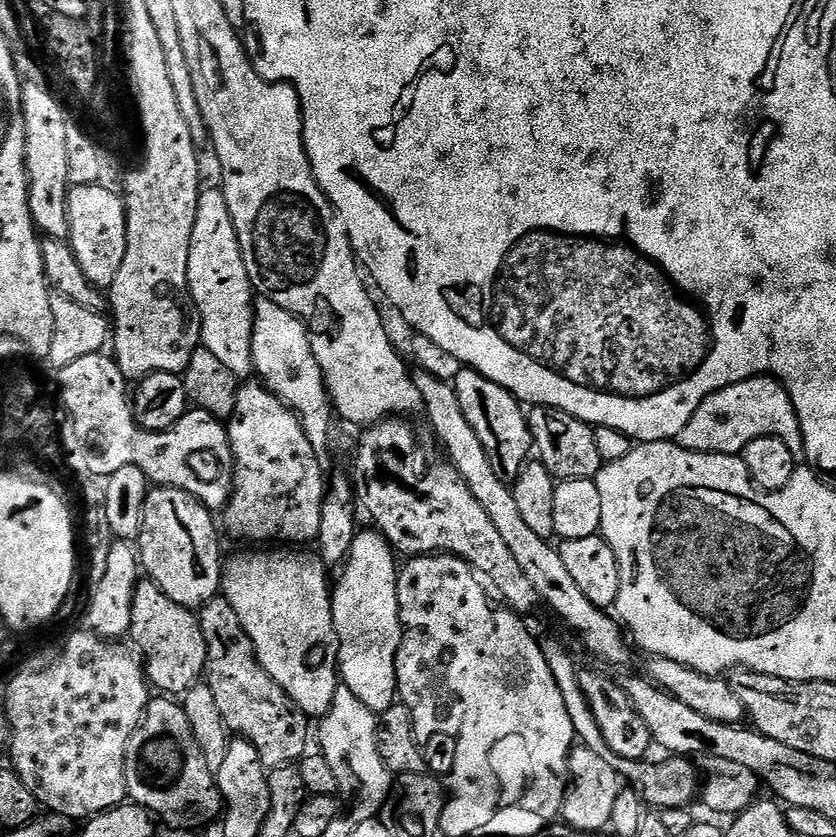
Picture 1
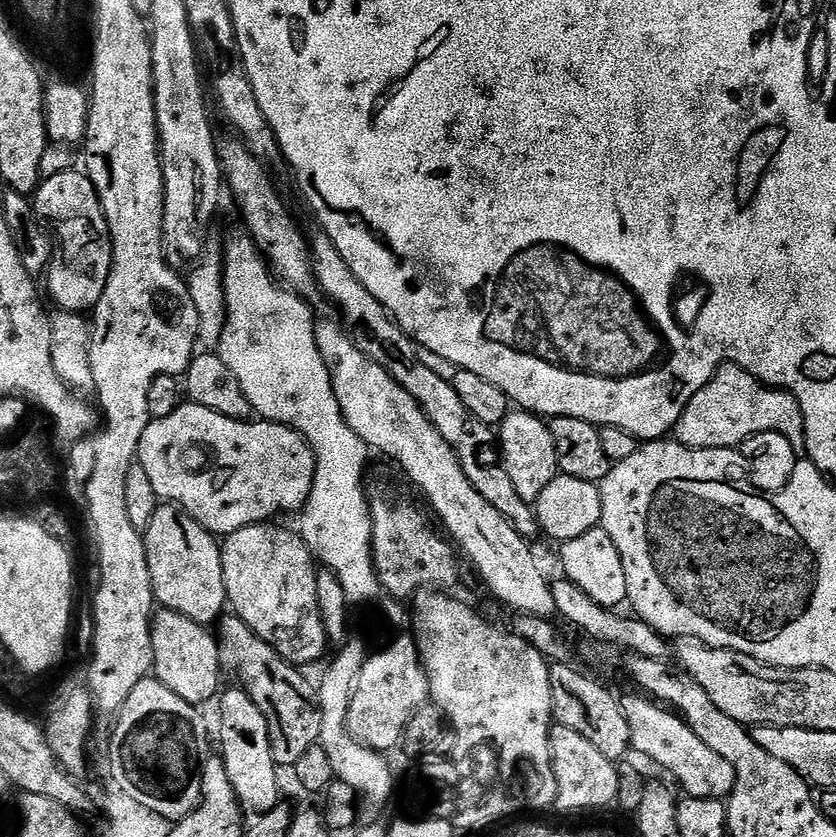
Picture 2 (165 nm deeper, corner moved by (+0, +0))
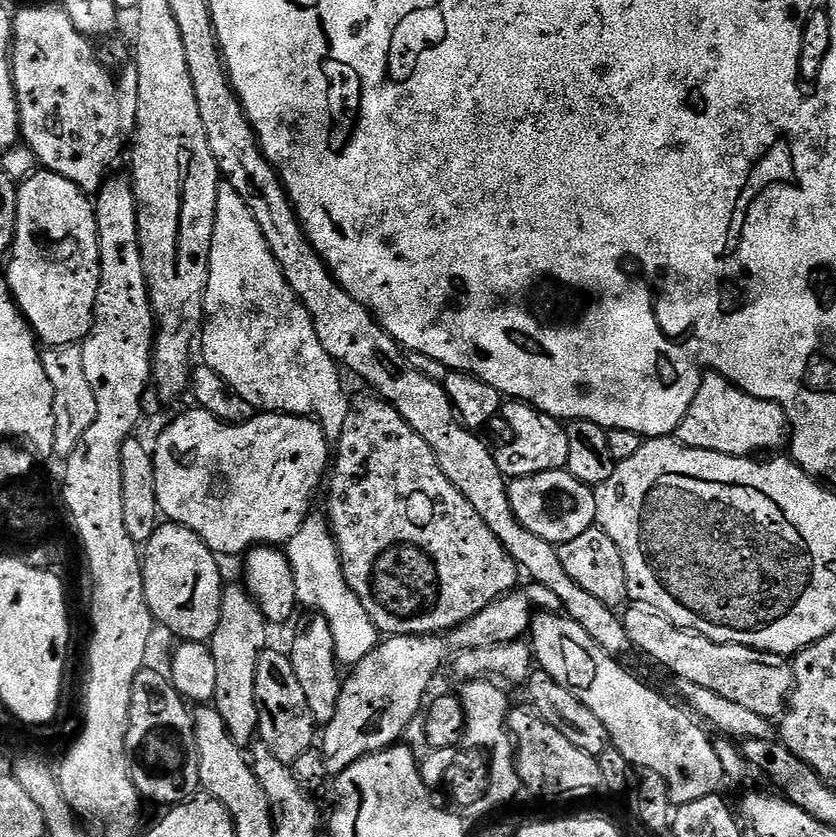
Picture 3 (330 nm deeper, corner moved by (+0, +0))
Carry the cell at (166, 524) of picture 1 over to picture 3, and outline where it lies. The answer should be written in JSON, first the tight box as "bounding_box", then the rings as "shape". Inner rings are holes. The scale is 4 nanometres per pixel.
{"bounding_box":[142,523,225,642],"shape":[[[161,523],[142,548],[144,597],[152,619],[184,642],[211,641],[220,617],[225,581],[220,581],[217,553],[211,552],[194,530],[181,524]]]}

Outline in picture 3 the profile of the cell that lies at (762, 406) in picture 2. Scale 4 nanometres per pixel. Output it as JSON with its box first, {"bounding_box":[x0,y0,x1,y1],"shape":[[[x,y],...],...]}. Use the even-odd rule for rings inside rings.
{"bounding_box":[674,370,790,457],"shape":[[[708,370],[701,375],[700,385],[694,394],[694,402],[686,410],[674,436],[680,443],[694,450],[710,450],[727,456],[751,457],[767,448],[785,443],[790,425],[778,404],[754,398],[729,382],[725,376]]]}

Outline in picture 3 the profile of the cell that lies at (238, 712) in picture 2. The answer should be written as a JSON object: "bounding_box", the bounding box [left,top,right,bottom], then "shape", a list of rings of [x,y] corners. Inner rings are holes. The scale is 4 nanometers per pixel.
{"bounding_box":[210,587,270,746],"shape":[[[225,587],[218,626],[210,641],[214,670],[218,670],[214,707],[232,739],[241,746],[253,743],[260,726],[260,711],[256,709],[256,671],[261,652],[269,647],[268,628],[270,629],[269,621],[265,620],[260,605],[243,587]]]}

